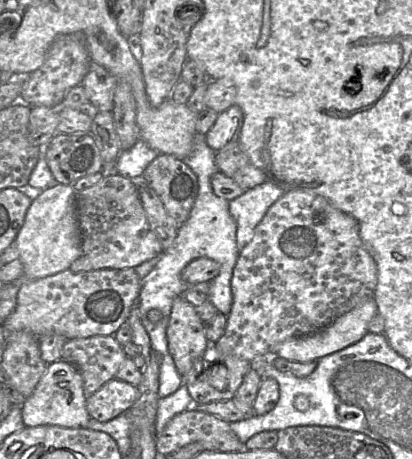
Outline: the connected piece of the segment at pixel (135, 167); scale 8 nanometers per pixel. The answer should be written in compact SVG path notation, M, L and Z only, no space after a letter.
M139 140L127 151L121 151L110 172L116 172L131 180L141 180L141 177L151 161L159 152L151 149L144 140Z

